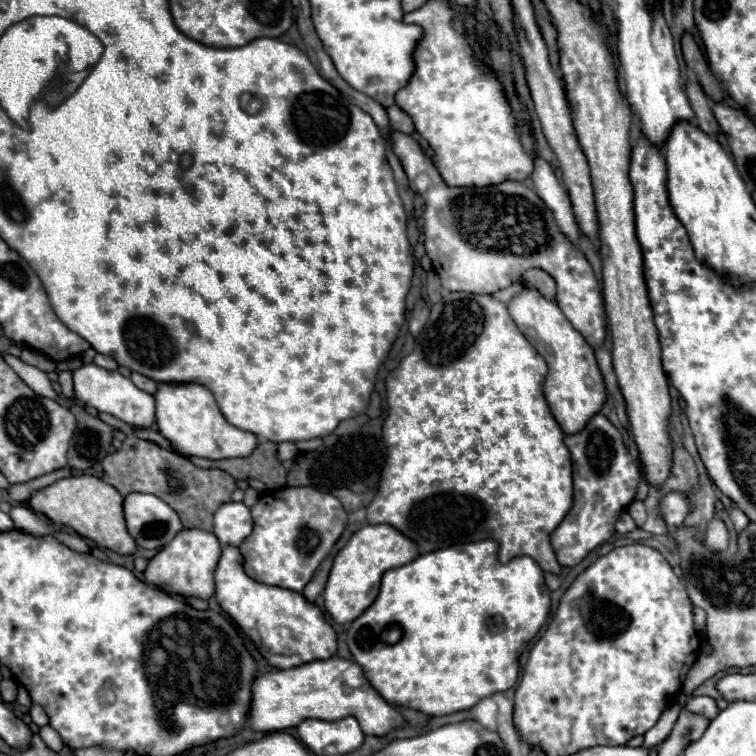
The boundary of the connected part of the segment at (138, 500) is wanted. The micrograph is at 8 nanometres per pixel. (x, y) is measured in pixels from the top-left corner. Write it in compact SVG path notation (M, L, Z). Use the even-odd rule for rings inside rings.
M130 493L124 497L126 527L138 547L160 549L182 529L176 511L150 493Z

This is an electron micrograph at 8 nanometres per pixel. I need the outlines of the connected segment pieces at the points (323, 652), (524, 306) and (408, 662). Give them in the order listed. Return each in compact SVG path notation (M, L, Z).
M228 545L222 549L222 557L214 571L214 581L214 597L218 605L242 627L242 631L256 643L262 653L282 657L276 669L292 669L316 659L328 659L336 655L336 633L324 619L320 607L310 603L298 591L264 585L248 577L238 547Z
M524 289L518 297L508 303L508 313L516 321L522 335L538 349L548 363L548 377L544 383L544 395L556 417L558 425L566 435L580 433L588 419L600 413L606 401L606 387L602 373L596 363L592 347L584 337L570 325L560 307L554 301L544 299L536 289Z
M484 539L438 549L438 551L432 551L432 553L416 557L408 565L402 565L402 567L386 571L384 577L382 577L380 595L376 597L376 601L356 621L350 623L350 627L348 627L348 647L350 647L350 653L354 655L354 661L362 665L368 681L378 689L378 693L390 705L412 709L412 711L420 711L426 717L448 715L448 713L456 713L456 711L462 711L462 709L470 709L478 701L482 701L484 697L490 697L494 693L506 691L506 689L510 689L516 683L516 679L518 679L520 645L524 645L530 639L534 639L534 635L546 623L548 613L550 613L550 589L544 583L544 571L540 569L540 565L534 559L530 559L530 557L516 557L510 563L504 565L504 563L498 561L498 543L492 541L492 539Z

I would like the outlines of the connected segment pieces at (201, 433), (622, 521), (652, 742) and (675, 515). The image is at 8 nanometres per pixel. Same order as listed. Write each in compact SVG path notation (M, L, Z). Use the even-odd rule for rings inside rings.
M160 383L156 399L156 425L158 431L186 457L226 459L246 457L256 447L256 435L230 425L220 413L214 395L198 383Z
M624 511L624 513L618 517L618 521L616 521L616 531L618 531L620 535L626 535L626 533L630 533L630 531L634 531L634 529L636 529L634 519Z
M674 703L672 707L668 707L668 709L660 715L658 723L656 723L656 725L654 725L646 735L644 735L644 747L652 749L652 747L660 745L660 743L670 735L672 727L674 727L674 723L678 721L680 711L682 711L682 707L680 707L678 703Z
M678 491L664 495L660 501L660 513L662 513L668 527L682 525L690 511L692 511L692 503L690 503L688 495L678 493Z

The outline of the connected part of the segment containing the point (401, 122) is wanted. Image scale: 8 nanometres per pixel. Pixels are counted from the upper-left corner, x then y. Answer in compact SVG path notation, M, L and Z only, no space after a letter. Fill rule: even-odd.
M392 105L392 107L388 107L386 111L388 111L388 117L390 117L392 129L396 129L396 131L400 131L400 133L408 133L408 135L414 133L414 123L412 123L410 115L404 113L398 105Z

